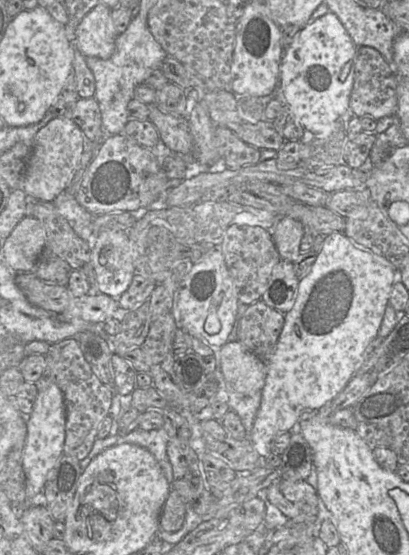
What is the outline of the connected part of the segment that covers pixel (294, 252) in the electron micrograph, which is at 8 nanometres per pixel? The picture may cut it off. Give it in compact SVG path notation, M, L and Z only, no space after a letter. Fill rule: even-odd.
M281 216L273 226L272 238L281 259L293 263L301 253L299 246L304 233L308 231L299 221Z

